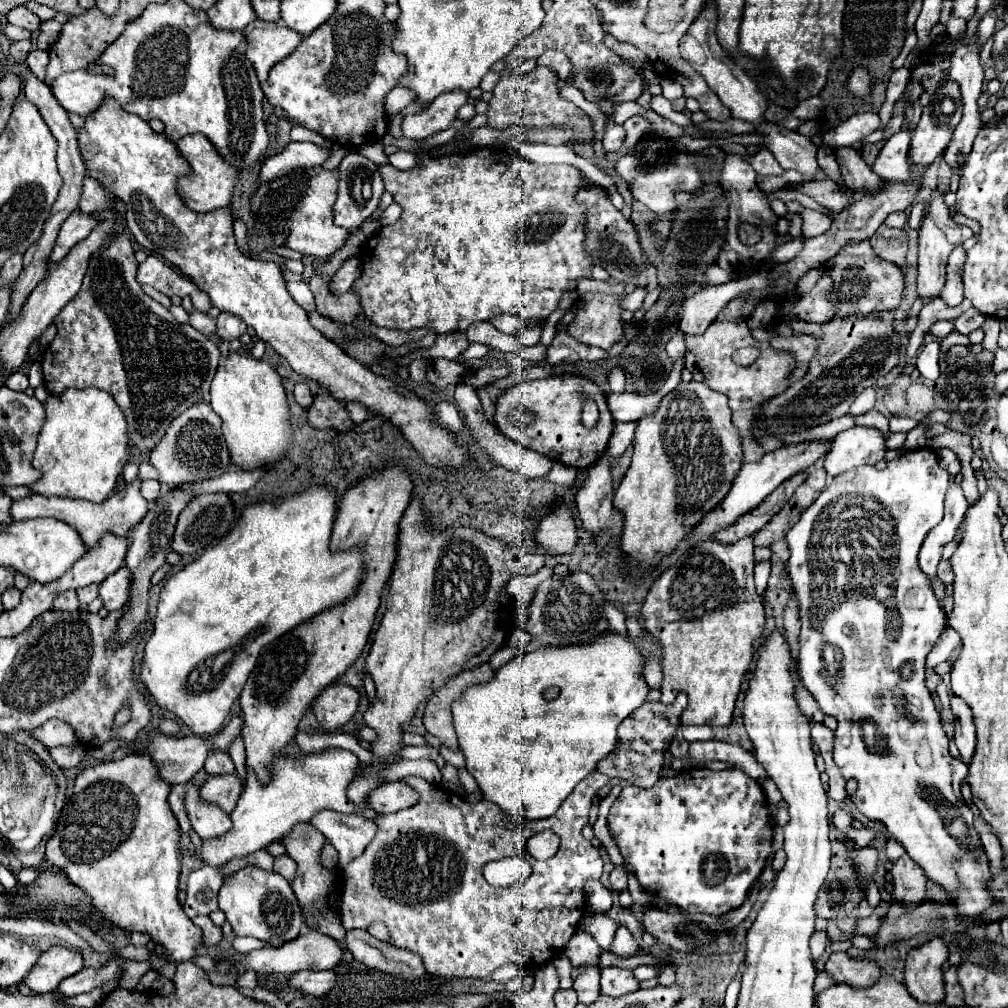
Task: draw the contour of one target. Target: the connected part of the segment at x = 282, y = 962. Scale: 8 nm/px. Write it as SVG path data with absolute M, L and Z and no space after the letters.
M308 930L306 934L300 934L296 940L290 940L278 948L272 948L272 946L266 946L266 948L260 948L260 950L254 950L250 954L236 954L236 968L240 972L246 972L248 968L258 972L260 976L292 976L300 970L328 970L328 968L334 968L340 960L342 960L342 954L344 954L344 946L342 942L326 936L326 934L320 934L316 930Z

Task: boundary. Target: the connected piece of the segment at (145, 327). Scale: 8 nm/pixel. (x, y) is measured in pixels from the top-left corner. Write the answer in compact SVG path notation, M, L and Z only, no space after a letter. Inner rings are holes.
M116 236L102 256L92 258L80 292L60 310L54 324L58 334L42 358L44 386L50 394L62 394L68 388L96 386L112 394L128 422L128 444L140 452L150 452L166 434L176 416L192 404L204 400L212 376L220 362L218 346L192 326L176 322L168 308L146 296L136 282L138 262L126 236Z

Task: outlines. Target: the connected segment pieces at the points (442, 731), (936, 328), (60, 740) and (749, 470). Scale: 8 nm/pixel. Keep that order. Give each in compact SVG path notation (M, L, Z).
M478 664L472 670L450 676L448 682L444 686L436 688L432 692L432 696L426 700L424 726L430 734L438 736L442 740L442 744L448 746L450 750L458 750L456 732L454 732L454 724L452 724L452 714L450 714L452 702L470 684L480 684L480 682L492 680L492 674L494 674L494 670L490 668L490 664Z
M940 320L940 322L936 322L932 328L930 328L930 334L934 334L934 336L938 336L938 338L944 338L944 336L948 336L950 332L954 332L956 328L954 328L954 324L952 322L946 322L946 320Z
M48 720L44 722L40 728L32 730L32 738L38 740L46 750L56 748L56 746L82 746L80 740L76 738L74 730L70 724L66 724L64 720Z
M812 440L812 442L798 442L798 444L790 444L790 446L782 446L770 454L764 454L764 458L760 462L746 462L742 466L742 470L738 472L732 490L728 492L728 496L724 498L724 502L712 510L692 532L692 536L688 538L688 544L694 544L700 538L710 538L714 532L718 532L720 528L728 528L728 524L736 522L738 516L742 516L744 512L750 512L752 508L756 508L770 492L774 492L784 480L808 470L810 466L814 466L818 462L818 458L822 458L824 454L830 452L832 442L826 440Z

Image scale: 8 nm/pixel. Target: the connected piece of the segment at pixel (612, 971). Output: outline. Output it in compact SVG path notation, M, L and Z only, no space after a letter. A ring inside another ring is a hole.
M602 968L602 980L600 980L600 992L604 996L624 996L628 992L636 992L640 988L640 982L634 978L632 970L622 968Z

